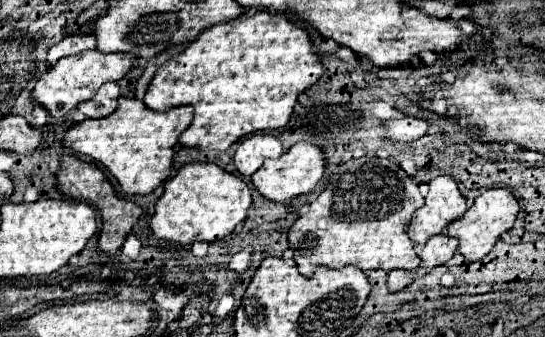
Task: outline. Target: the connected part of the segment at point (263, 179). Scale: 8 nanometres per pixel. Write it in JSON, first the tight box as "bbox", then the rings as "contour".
{"bbox":[252,141,324,203],"contour":[[[300,141],[300,143],[292,145],[278,159],[266,159],[262,163],[262,167],[252,175],[252,183],[266,199],[280,203],[280,201],[310,193],[316,187],[316,183],[322,179],[322,175],[324,175],[324,153],[322,153],[322,149],[310,141]]]}

